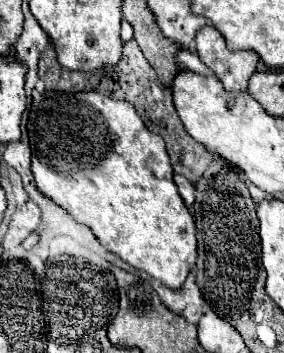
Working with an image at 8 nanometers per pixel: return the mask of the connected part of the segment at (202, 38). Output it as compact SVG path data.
M206 24L206 28L200 28L200 32L196 34L196 50L200 60L218 76L224 88L232 92L246 90L248 78L254 74L260 60L256 52L232 52L226 46L224 36L220 36L220 32L212 28L212 24Z

